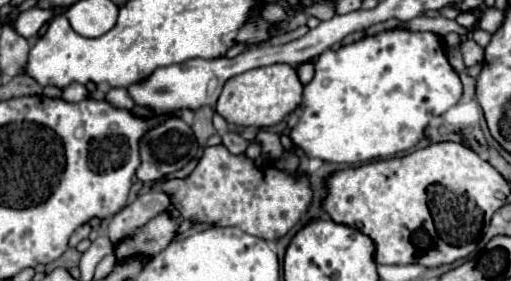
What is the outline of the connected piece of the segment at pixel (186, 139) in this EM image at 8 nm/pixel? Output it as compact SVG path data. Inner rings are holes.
M167 119L163 125L151 129L141 139L141 165L137 169L137 177L143 183L153 183L171 173L177 173L179 169L191 163L191 159L199 153L199 149L201 147L193 135L191 125L187 125L183 119Z

